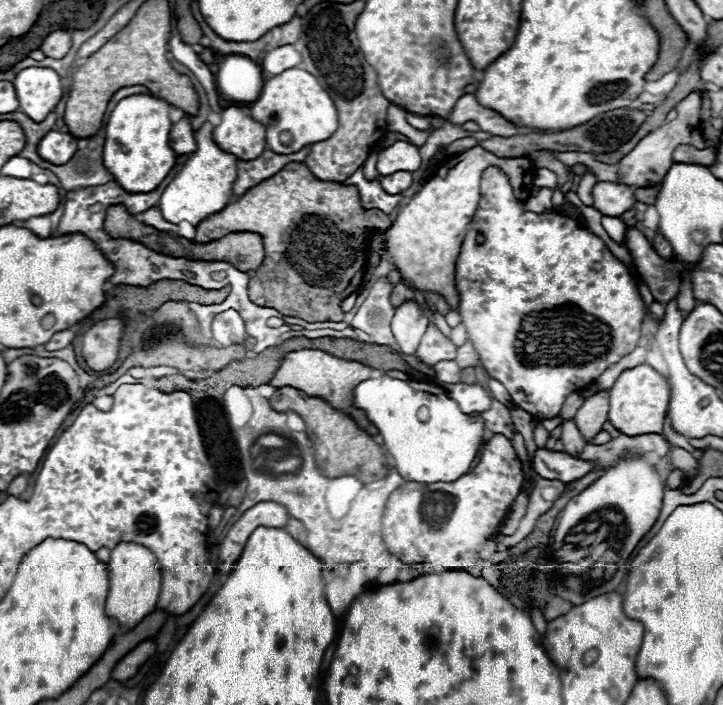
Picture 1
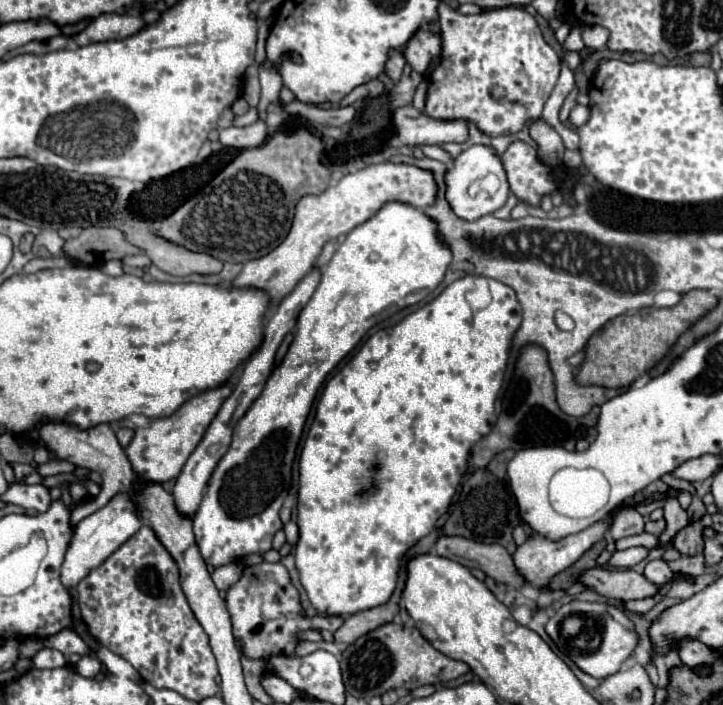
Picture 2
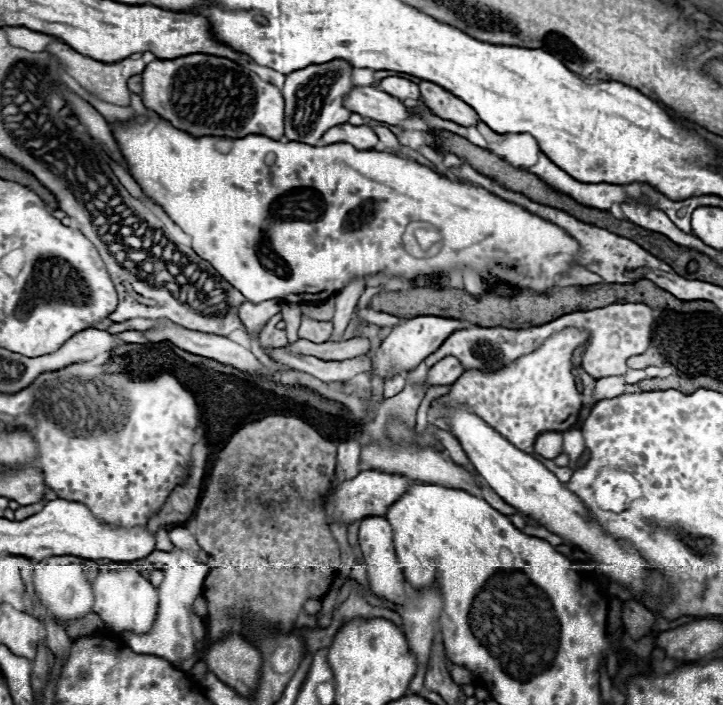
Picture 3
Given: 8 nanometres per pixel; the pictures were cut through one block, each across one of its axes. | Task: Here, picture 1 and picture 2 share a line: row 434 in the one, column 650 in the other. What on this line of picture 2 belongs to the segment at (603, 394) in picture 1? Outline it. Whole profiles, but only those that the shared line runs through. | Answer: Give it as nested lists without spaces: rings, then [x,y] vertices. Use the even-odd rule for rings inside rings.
[[[602,566],[586,570],[580,576],[580,582],[592,592],[624,602],[652,596],[658,590],[656,584],[646,580],[642,574],[636,574],[634,570],[608,570]]]

